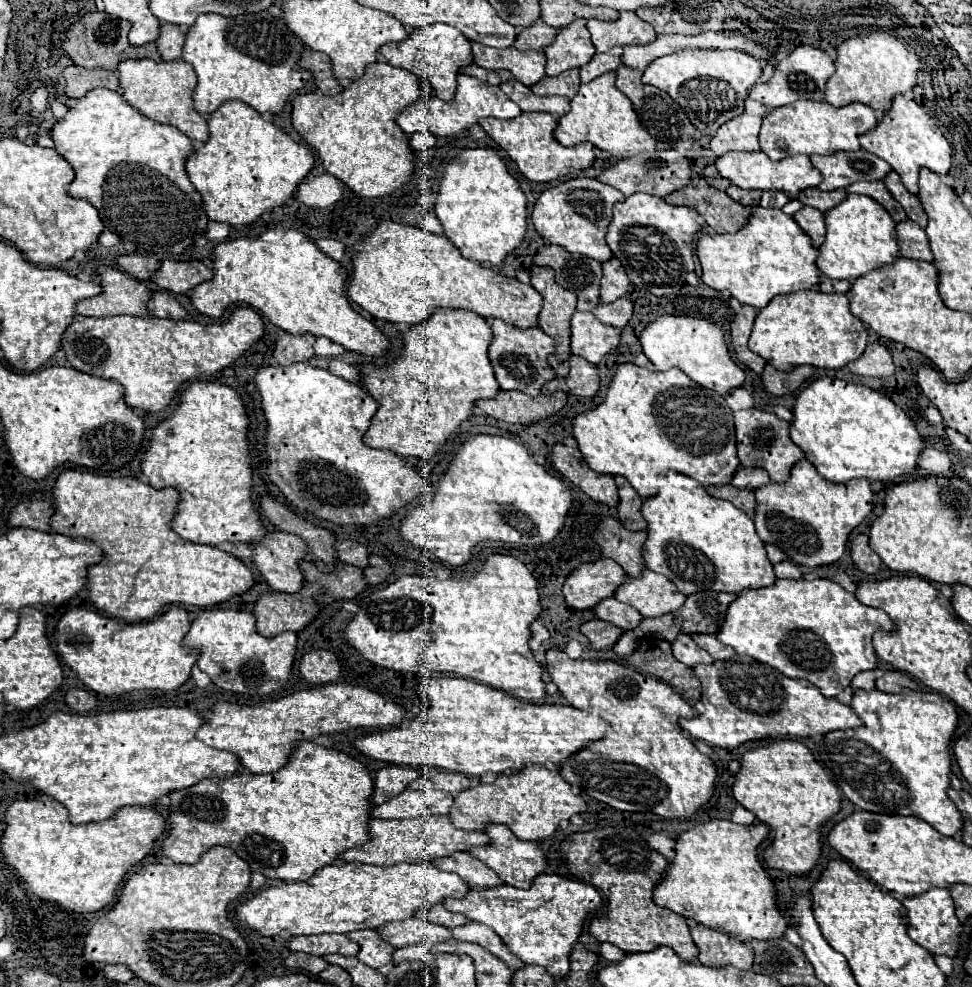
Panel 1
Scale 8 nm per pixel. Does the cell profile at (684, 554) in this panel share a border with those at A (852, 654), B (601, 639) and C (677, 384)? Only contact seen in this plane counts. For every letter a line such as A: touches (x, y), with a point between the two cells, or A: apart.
A: touches (757, 588)
B: apart
C: touches (677, 486)

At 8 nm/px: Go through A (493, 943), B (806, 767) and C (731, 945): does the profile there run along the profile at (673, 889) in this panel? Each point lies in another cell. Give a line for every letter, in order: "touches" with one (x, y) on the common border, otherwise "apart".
A: apart
B: touches (765, 826)
C: touches (723, 932)

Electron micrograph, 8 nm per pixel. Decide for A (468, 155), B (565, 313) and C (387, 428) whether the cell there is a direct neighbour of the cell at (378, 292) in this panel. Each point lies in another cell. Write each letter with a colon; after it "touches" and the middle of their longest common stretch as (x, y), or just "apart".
A: touches (465, 257)
B: touches (542, 301)
C: touches (450, 308)

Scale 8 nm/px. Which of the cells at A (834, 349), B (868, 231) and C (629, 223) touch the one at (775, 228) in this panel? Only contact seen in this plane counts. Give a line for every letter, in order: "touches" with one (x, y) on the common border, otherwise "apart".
A: touches (786, 294)
B: touches (816, 264)
C: touches (696, 241)

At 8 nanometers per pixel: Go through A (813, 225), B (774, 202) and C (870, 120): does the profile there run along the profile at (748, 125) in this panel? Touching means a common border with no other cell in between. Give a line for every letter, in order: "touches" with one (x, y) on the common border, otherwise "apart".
A: apart
B: apart
C: touches (759, 133)

